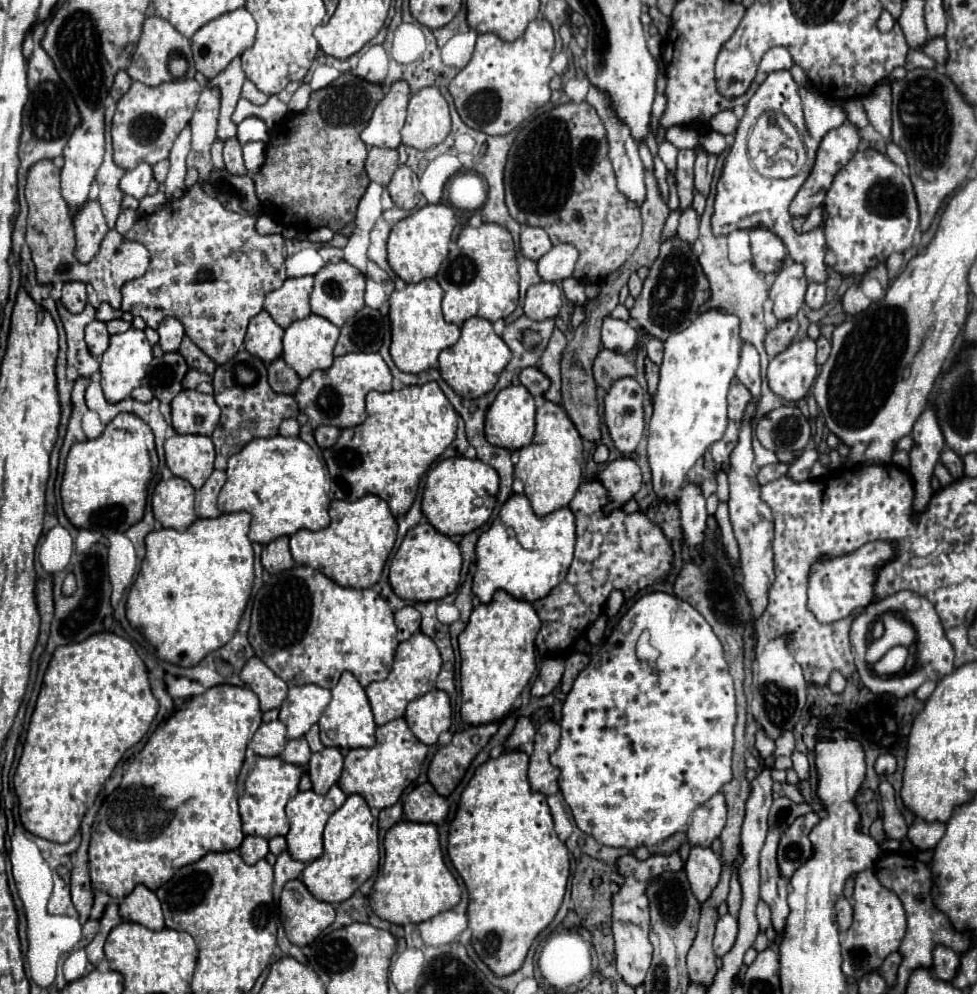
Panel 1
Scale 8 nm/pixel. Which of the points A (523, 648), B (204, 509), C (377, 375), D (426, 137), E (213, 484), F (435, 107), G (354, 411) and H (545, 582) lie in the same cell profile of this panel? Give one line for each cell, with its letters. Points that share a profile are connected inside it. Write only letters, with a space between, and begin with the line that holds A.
A
B E
C G
D F
H

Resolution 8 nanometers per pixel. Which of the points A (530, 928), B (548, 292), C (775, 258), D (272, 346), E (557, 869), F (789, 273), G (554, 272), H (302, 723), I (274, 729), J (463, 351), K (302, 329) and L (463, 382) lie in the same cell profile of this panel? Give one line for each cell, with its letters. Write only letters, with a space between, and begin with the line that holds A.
A E
B
C
D
F
G
H
I
J L
K

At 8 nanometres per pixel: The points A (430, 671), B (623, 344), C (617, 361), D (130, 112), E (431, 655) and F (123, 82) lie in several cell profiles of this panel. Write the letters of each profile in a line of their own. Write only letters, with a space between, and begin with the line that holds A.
A E
B
C
D
F

